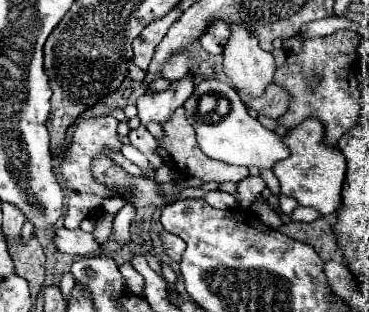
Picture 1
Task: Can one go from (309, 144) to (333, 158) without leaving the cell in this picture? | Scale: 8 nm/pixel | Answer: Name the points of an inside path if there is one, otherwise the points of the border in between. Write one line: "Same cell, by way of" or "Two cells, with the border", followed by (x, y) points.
Same cell, by way of (321, 155)

